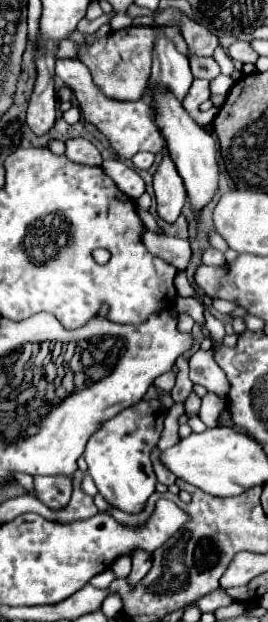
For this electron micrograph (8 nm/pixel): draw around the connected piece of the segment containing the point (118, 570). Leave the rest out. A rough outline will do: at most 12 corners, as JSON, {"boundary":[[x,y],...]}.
{"boundary":[[121,556],[111,570],[117,578],[127,578],[131,572],[131,558]]}

